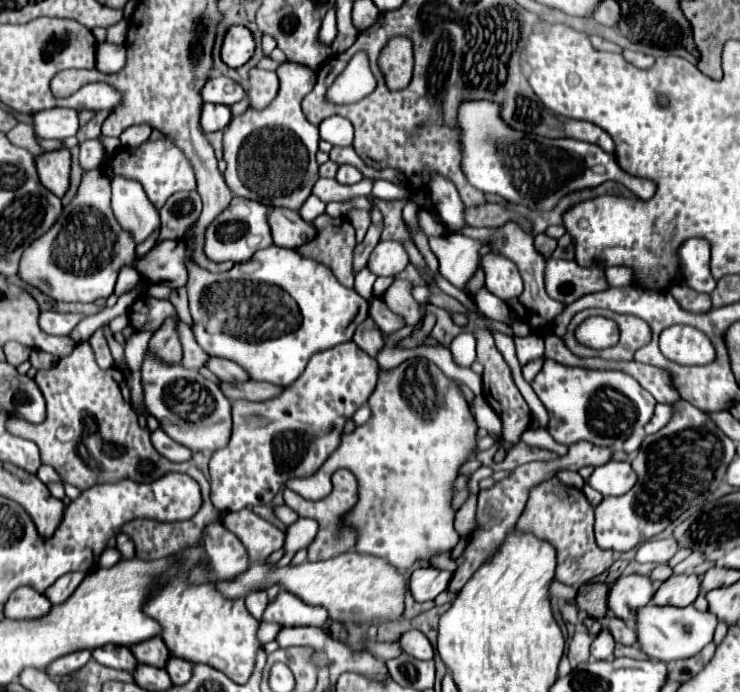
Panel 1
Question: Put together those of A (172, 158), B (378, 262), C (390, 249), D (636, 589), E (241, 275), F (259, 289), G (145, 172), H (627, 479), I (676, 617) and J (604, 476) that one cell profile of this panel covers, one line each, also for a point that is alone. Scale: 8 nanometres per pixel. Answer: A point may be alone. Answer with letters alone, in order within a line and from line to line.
A G
B C
D
E F
H J
I

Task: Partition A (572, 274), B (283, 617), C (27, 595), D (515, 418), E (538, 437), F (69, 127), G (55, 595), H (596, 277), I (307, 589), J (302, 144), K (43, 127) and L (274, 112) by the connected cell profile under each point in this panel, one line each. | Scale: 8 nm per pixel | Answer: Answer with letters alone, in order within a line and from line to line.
A H
B
C
D
E
F K
G
I
J L

